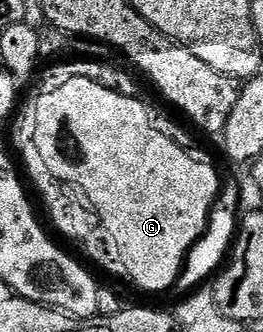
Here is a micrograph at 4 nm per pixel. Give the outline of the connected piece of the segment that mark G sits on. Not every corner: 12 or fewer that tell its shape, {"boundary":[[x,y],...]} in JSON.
{"boundary":[[73,77],[38,146],[173,290],[220,180],[145,100]]}

